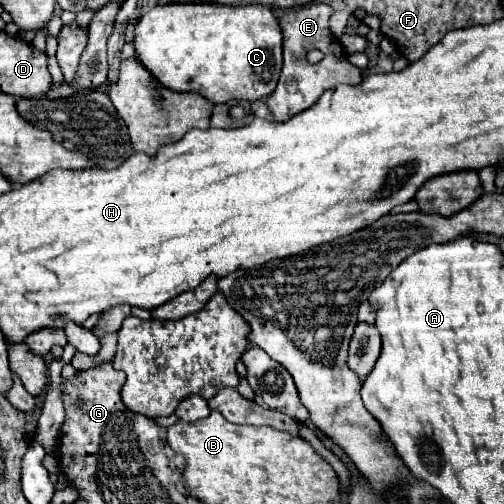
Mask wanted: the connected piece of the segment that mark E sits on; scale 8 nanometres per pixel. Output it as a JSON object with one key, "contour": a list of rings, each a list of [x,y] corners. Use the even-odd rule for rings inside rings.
{"contour":[[[305,5],[297,9],[289,9],[281,15],[279,23],[283,29],[283,69],[277,83],[277,89],[265,97],[269,111],[273,113],[275,121],[287,121],[293,115],[305,111],[307,107],[315,105],[323,91],[337,87],[339,83],[359,85],[361,71],[347,61],[347,53],[337,37],[329,31],[329,17],[333,9],[329,5]],[[311,49],[319,49],[323,59],[317,65],[311,65],[305,55]]]}

